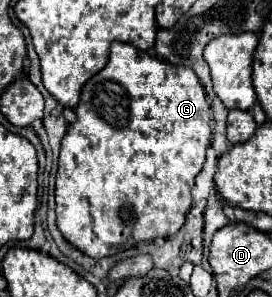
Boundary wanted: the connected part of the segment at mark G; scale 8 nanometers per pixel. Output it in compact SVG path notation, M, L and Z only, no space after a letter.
M113 41L107 65L95 73L81 91L79 105L75 107L75 123L69 125L63 141L61 141L61 155L59 155L59 171L55 183L55 203L57 203L57 227L61 229L63 237L77 249L81 249L89 257L107 257L119 251L129 249L137 241L151 241L153 237L169 237L175 235L181 225L185 223L185 215L191 209L191 189L195 185L195 177L205 163L205 151L211 143L211 123L209 123L209 103L193 69L185 69L181 65L169 65L149 53L133 47L131 43Z

